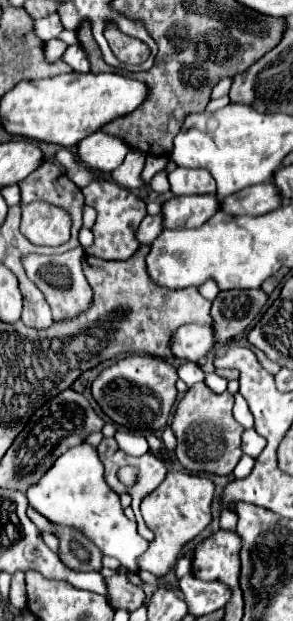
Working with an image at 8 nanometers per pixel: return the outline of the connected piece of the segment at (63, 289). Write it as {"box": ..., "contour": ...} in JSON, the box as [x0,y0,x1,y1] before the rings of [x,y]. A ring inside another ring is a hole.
{"box":[22,247,92,321],"contour":[[[76,247],[62,255],[28,255],[22,261],[28,279],[34,281],[38,285],[38,289],[44,293],[46,301],[52,307],[52,315],[56,321],[64,319],[64,317],[74,317],[74,315],[78,315],[78,311],[84,311],[86,305],[90,305],[92,291],[82,273],[82,263],[80,263],[82,255],[84,255],[84,249]]]}

